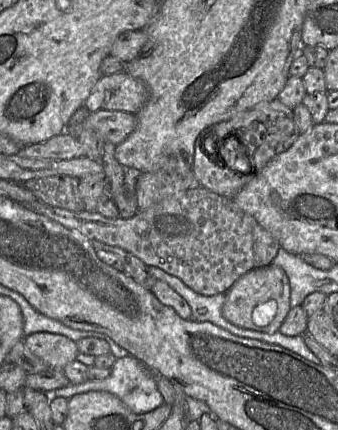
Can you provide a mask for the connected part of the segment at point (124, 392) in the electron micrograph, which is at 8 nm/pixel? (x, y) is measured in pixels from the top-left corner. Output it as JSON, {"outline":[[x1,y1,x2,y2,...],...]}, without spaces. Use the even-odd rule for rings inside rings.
{"outline":[[130,355,116,359,115,363,111,367,111,374,103,380,87,380,80,385,68,385,66,387,50,390,44,393,49,401,51,401,56,396,70,399,76,394,86,393,89,391,109,392,119,398,123,404,135,414,148,413,164,404,163,397,158,391,152,371]]}

